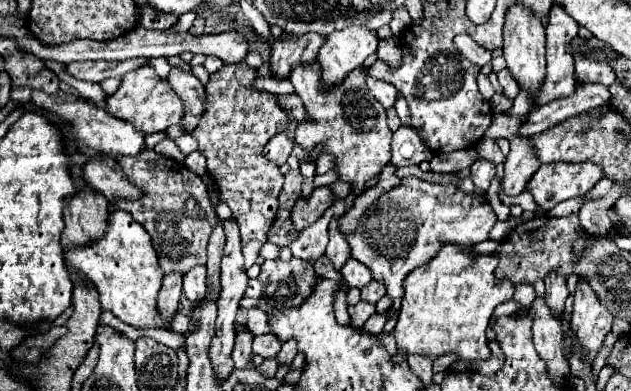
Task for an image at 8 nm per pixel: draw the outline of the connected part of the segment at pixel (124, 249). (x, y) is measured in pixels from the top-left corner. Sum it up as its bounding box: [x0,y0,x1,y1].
[66,211,170,329]

